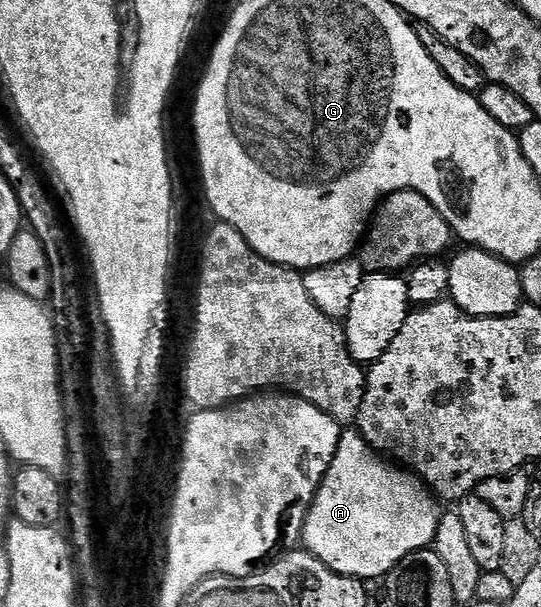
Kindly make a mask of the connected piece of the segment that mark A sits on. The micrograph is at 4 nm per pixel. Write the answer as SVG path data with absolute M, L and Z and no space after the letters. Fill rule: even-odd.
M347 427L339 434L333 463L329 463L329 471L325 471L319 490L315 492L315 501L303 524L301 541L306 552L341 575L356 579L383 579L393 567L397 567L397 563L401 563L401 559L405 559L405 555L434 546L441 516L438 504L440 502L414 473L398 464L388 463L371 448L358 428Z

